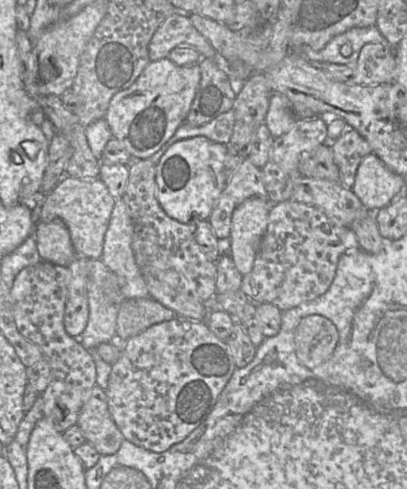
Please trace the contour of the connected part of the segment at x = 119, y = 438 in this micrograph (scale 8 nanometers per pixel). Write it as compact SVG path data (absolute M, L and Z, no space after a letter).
M98 385L82 406L77 424L100 455L115 454L125 439L109 412L106 390Z

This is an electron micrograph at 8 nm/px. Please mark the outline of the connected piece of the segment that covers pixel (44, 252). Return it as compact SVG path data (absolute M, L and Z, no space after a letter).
M60 218L50 222L39 221L34 228L34 236L41 260L68 266L78 256L69 230Z

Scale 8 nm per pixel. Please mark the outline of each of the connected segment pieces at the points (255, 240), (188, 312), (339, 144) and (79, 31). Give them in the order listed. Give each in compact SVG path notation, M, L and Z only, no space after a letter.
M253 197L242 202L233 212L230 256L243 276L253 268L267 230L271 205L269 200Z
M150 158L133 161L123 200L132 222L132 249L136 263L147 283L150 297L173 310L177 316L204 322L207 319L205 302L216 294L217 266L200 249L195 240L193 223L181 223L169 217L156 197L156 165Z
M348 128L331 147L334 162L339 168L339 181L351 189L363 158L372 153L369 143L353 128Z
M107 2L87 5L76 15L57 22L42 32L32 46L29 68L23 77L24 89L31 98L36 99L45 95L60 96L71 87L77 74L80 55L104 18L107 8Z

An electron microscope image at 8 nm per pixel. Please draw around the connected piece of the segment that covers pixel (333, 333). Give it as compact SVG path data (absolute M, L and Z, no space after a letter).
M322 315L304 317L295 330L295 351L307 368L324 363L334 353L339 333L334 323Z

